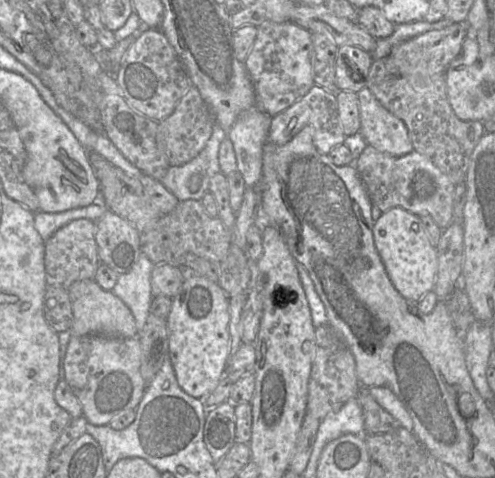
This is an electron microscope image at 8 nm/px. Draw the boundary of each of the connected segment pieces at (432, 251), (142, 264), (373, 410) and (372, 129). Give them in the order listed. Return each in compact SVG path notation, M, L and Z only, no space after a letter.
M393 207L387 210L374 223L373 238L376 250L391 283L405 299L418 302L424 294L433 290L438 269L437 252L436 248L431 245L429 236L418 215L401 207Z
M142 252L127 273L120 274L111 290L132 312L138 333L144 328L153 301L151 273L155 265Z
M361 388L357 397L363 411L366 434L384 434L401 426L397 419L373 399L367 388Z
M365 87L357 93L360 106L360 134L367 144L393 157L414 150L405 123L388 111Z

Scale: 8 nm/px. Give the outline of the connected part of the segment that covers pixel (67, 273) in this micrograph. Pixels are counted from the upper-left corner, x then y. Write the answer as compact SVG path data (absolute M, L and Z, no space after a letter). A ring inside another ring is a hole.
M80 218L73 220L67 225L58 229L45 242L44 265L46 272L46 282L48 286L61 287L67 290L69 286L76 281L88 279L94 280L98 265L100 264L95 236L96 223L90 219Z

